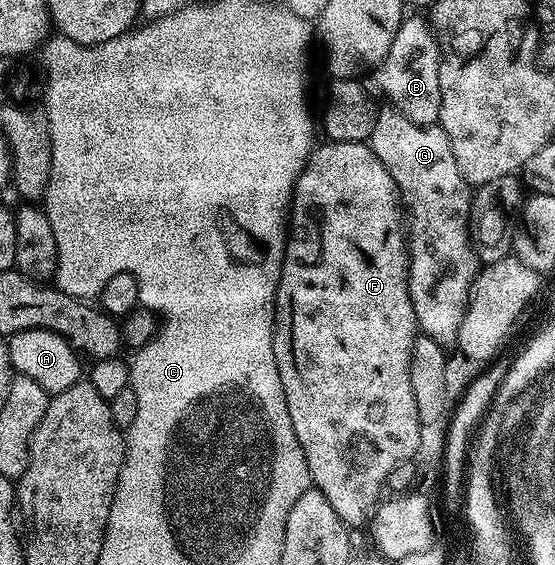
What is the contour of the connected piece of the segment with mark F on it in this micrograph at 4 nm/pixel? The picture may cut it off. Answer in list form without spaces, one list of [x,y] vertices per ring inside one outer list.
[[[327,140],[325,144],[319,144],[311,152],[306,166],[302,168],[302,173],[298,177],[298,182],[294,185],[294,196],[290,198],[286,250],[278,280],[278,294],[274,297],[274,354],[276,367],[280,371],[280,383],[284,387],[284,395],[288,403],[288,415],[292,415],[292,427],[304,451],[313,488],[326,496],[332,503],[332,509],[340,515],[340,519],[347,527],[355,527],[354,525],[362,524],[365,526],[373,518],[375,508],[383,496],[381,493],[384,493],[388,475],[392,475],[392,467],[417,458],[418,444],[422,441],[424,430],[418,424],[416,399],[412,399],[410,356],[419,327],[414,317],[408,287],[410,262],[408,241],[404,236],[404,213],[400,208],[398,188],[392,175],[388,175],[384,163],[376,159],[369,144],[361,141],[340,143],[332,140]]]

